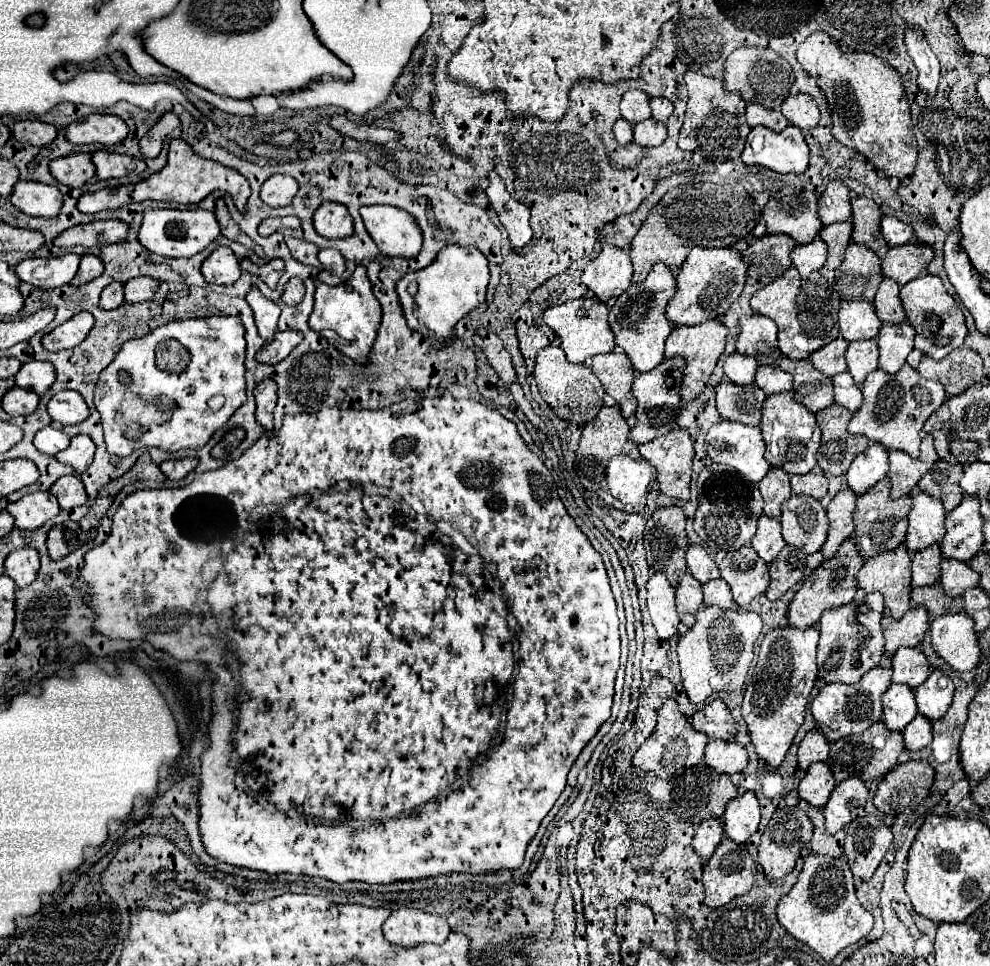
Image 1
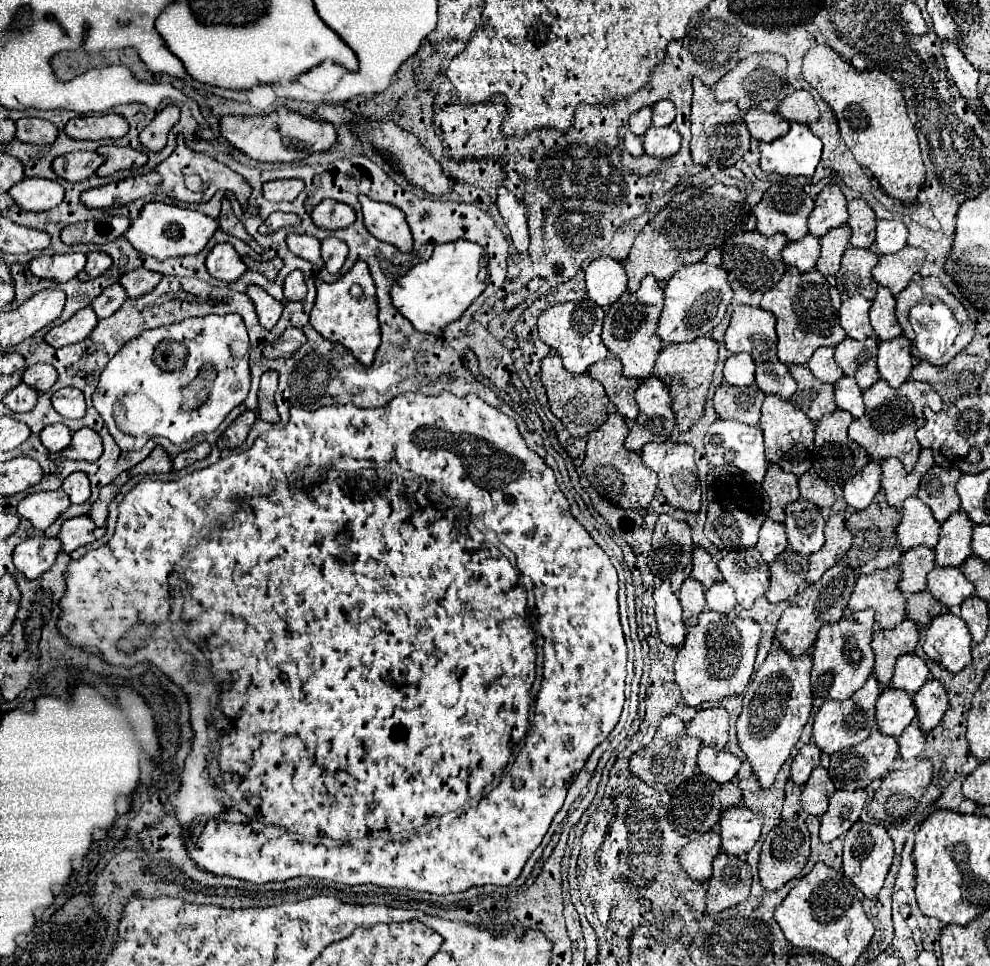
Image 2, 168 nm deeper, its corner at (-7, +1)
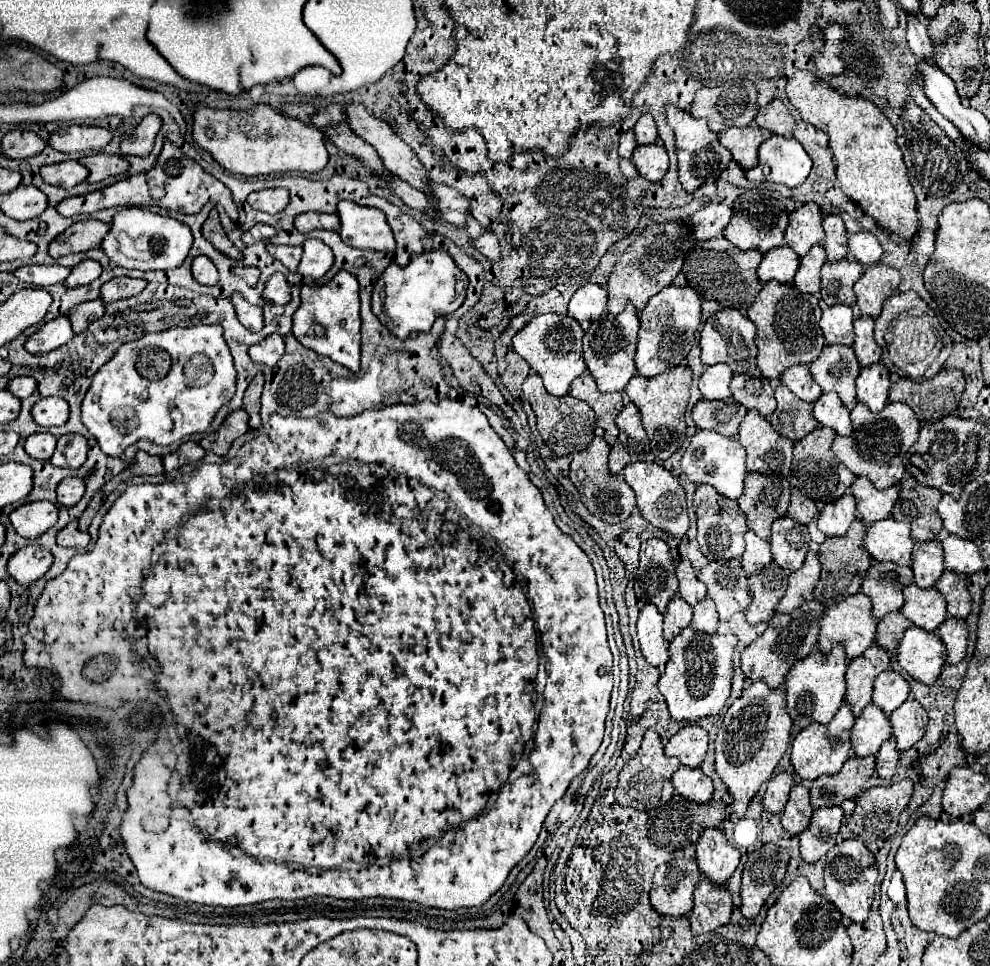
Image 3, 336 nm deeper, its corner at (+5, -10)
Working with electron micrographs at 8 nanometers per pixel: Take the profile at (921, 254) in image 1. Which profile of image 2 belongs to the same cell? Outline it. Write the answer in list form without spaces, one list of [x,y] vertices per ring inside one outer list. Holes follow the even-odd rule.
[[[904,247],[898,253],[882,255],[872,271],[872,277],[878,281],[878,285],[884,285],[898,295],[912,281],[912,277],[918,275],[924,257],[924,251],[916,247]]]

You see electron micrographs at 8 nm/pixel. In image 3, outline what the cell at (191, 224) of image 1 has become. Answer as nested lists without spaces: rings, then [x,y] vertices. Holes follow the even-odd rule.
[[[124,208],[116,212],[112,218],[110,230],[102,240],[104,254],[122,268],[136,268],[136,270],[168,270],[176,268],[188,256],[192,246],[192,232],[186,224],[170,218],[160,216],[142,208]]]

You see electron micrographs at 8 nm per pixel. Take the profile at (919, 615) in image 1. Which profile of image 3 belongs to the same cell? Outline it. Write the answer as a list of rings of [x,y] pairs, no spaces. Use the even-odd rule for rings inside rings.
[[[872,644],[864,654],[848,662],[846,668],[846,702],[852,706],[854,716],[862,712],[864,706],[872,700],[872,682],[874,678],[884,672],[890,664],[888,654]]]

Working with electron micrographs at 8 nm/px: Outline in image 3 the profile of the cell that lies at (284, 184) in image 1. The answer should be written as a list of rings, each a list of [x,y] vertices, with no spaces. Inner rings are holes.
[[[266,188],[266,190],[252,192],[248,196],[248,204],[260,212],[278,214],[280,210],[284,210],[284,206],[288,206],[288,190],[286,188]]]

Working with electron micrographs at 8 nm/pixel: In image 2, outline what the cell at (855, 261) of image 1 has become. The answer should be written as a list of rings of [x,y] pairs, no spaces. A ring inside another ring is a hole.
[[[848,247],[842,255],[842,267],[836,275],[838,291],[844,295],[862,295],[872,301],[878,291],[872,269],[876,267],[878,259],[878,253],[872,253],[870,249]]]

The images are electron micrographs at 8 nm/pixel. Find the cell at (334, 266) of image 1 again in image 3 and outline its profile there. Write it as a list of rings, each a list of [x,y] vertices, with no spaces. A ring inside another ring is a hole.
[[[308,238],[302,248],[304,248],[304,254],[298,264],[298,274],[312,276],[316,280],[322,278],[334,264],[332,250],[324,242],[314,240],[314,238]]]

